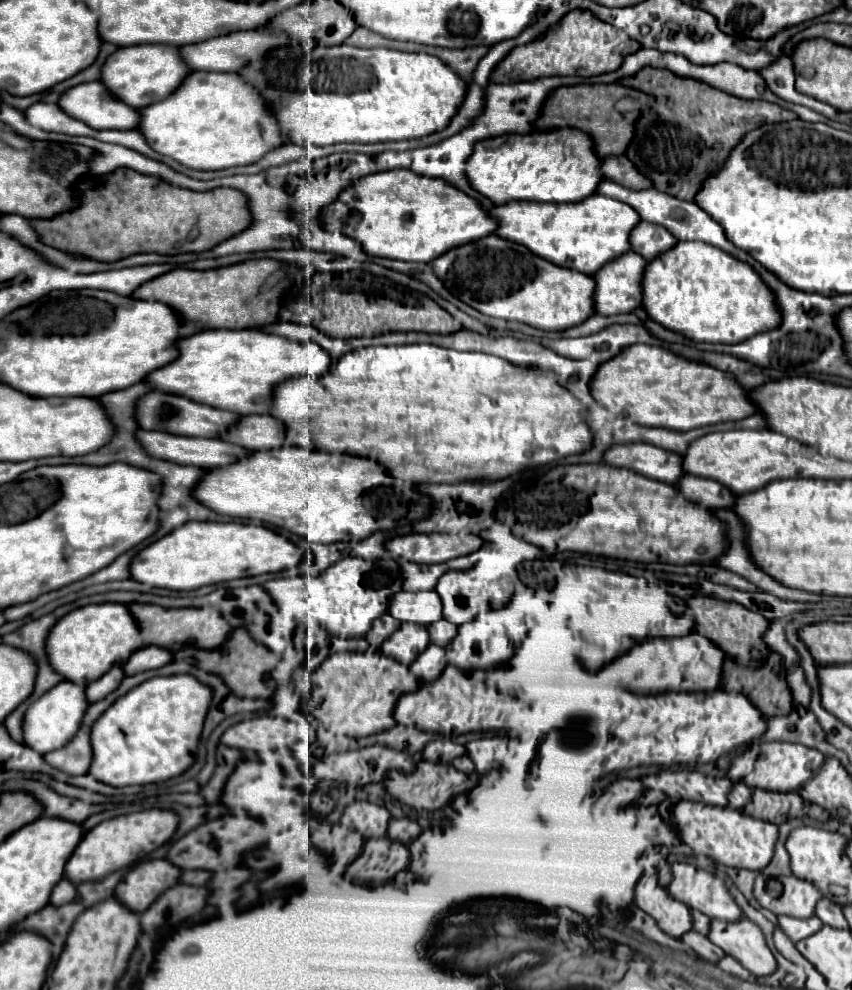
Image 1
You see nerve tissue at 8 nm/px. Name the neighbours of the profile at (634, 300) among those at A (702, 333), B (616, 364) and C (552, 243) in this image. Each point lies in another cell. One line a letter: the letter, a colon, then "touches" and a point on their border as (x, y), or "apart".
A: touches (642, 283)
B: apart
C: touches (612, 261)

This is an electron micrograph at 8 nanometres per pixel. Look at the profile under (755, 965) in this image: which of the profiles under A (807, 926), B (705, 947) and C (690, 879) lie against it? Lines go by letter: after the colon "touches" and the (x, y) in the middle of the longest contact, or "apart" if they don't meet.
A: apart
B: touches (717, 945)
C: touches (725, 920)

